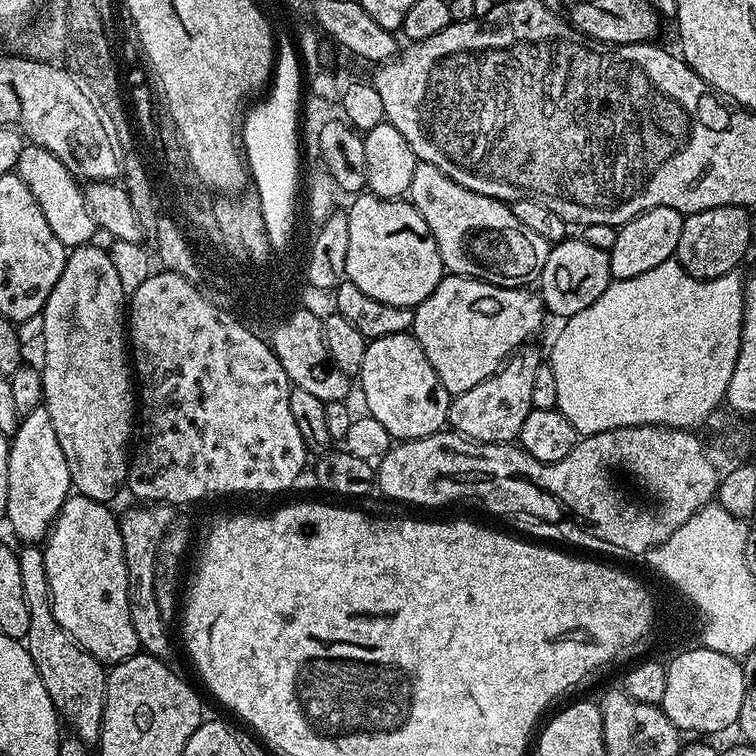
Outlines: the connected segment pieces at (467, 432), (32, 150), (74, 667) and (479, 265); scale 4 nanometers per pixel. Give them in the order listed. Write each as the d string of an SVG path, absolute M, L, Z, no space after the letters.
M529 342L517 348L489 380L478 382L478 386L470 386L470 390L459 393L448 405L447 427L479 444L513 443L520 435L522 422L526 422L526 414L533 409L534 378L542 363L542 356L534 345Z
M25 143L22 154L18 154L14 171L22 178L22 182L26 182L30 194L34 194L34 202L42 206L42 214L46 217L50 230L54 230L54 238L58 238L65 249L71 250L93 243L92 235L97 235L98 229L88 209L81 181L70 170L66 170L66 166L58 162L58 158L50 154L50 150Z
M24 546L19 549L22 570L22 594L26 594L26 606L30 606L30 630L26 647L34 666L54 702L57 713L65 725L82 743L92 746L100 739L102 714L106 702L108 678L105 665L77 644L76 640L58 626L52 613L50 586L46 582L44 549L40 546Z
M421 163L416 165L414 178L410 178L406 196L418 214L426 218L426 226L430 226L430 234L434 234L438 254L449 273L471 276L473 280L484 280L487 284L503 288L522 288L531 285L531 280L532 283L539 281L542 266L546 266L550 245L530 226L522 226L522 222L514 218L511 207L505 201L466 190L466 186L458 186L458 182L442 174L438 166Z

